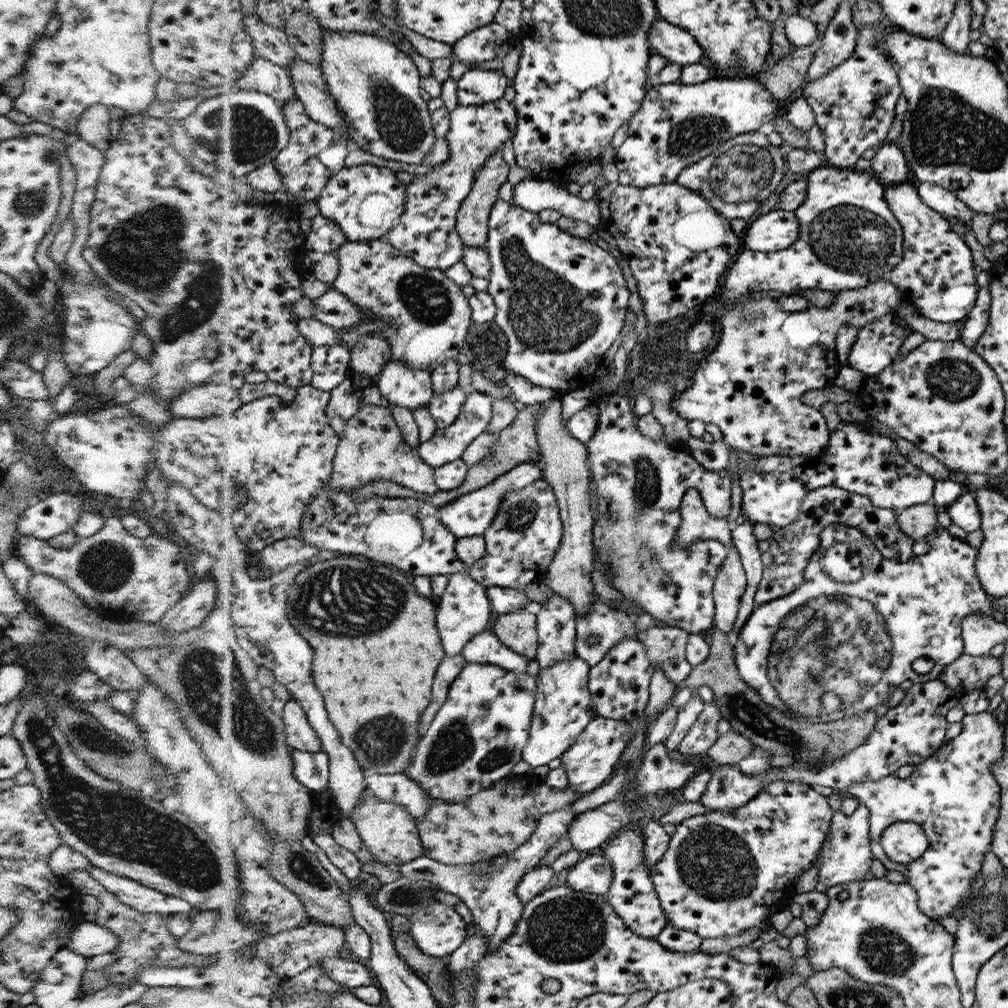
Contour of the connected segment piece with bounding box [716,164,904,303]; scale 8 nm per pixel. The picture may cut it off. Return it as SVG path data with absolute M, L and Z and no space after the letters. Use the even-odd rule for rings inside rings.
M827 164L811 170L804 179L808 182L808 193L802 206L794 211L801 224L796 244L773 253L744 248L726 275L726 284L716 295L718 300L737 302L752 292L790 296L809 288L835 292L859 289L883 280L903 260L904 232L896 216L889 210L888 200L884 200L884 186L870 176L870 171L858 174Z

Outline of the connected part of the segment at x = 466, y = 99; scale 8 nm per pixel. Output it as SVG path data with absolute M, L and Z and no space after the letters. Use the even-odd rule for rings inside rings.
M470 69L459 80L460 103L474 107L496 103L505 96L509 84L502 70Z

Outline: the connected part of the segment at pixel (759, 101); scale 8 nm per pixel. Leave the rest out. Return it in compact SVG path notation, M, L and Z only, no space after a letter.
M757 75L752 78L714 78L699 84L658 83L646 92L642 106L628 122L626 141L615 152L613 166L618 169L617 182L636 188L674 182L687 166L718 152L726 141L752 133L752 130L762 128L766 122L776 120L776 110L778 102L757 79Z

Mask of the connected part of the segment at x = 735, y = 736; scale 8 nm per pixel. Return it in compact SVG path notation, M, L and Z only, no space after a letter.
M730 730L717 738L707 750L707 756L720 765L736 765L753 751L753 745L749 738Z

